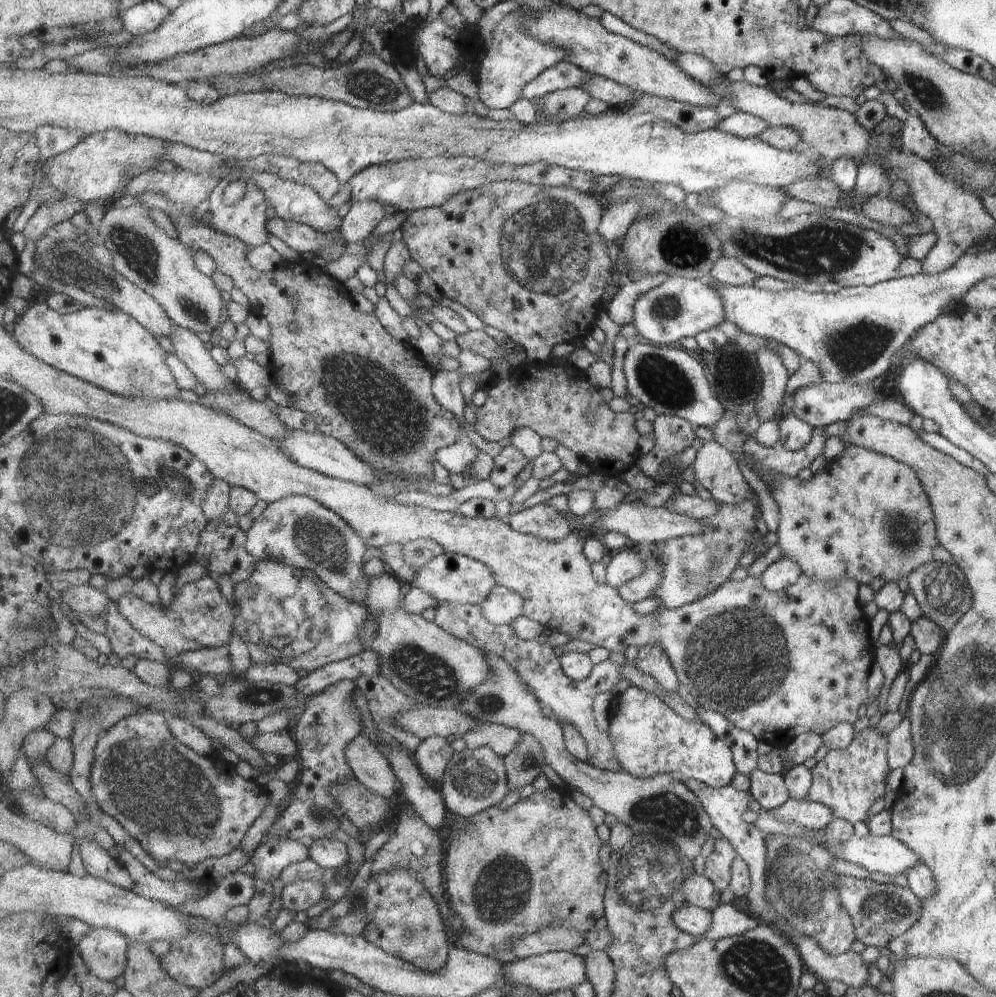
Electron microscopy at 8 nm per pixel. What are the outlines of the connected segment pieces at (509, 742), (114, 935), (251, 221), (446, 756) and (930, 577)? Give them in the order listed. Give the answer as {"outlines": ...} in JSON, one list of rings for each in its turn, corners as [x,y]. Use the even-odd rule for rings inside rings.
{"outlines":[[[[485,723],[467,732],[460,744],[467,744],[470,749],[478,747],[493,748],[500,756],[507,757],[523,741],[523,732],[518,728],[507,727],[498,723]]],[[[102,927],[87,934],[77,949],[90,972],[115,981],[127,971],[131,941],[119,930]]],[[[232,174],[231,176],[226,176],[212,192],[209,202],[211,208],[206,220],[210,225],[224,231],[226,234],[240,238],[251,247],[259,247],[269,242],[271,232],[269,230],[268,210],[271,209],[271,206],[267,199],[266,191],[254,179],[251,179],[248,175],[236,177]],[[239,179],[248,184],[248,194],[241,203],[234,206],[226,206],[224,192],[226,192],[226,188],[230,186],[232,181],[239,181]]],[[[436,735],[426,739],[414,752],[423,773],[440,790],[444,786],[447,770],[456,754],[455,749],[456,746],[450,743],[448,738]]],[[[953,560],[947,563],[932,561],[913,570],[908,577],[910,593],[918,602],[922,616],[935,622],[939,628],[949,631],[964,613],[971,609],[973,603],[972,590],[966,580],[966,575]]]]}

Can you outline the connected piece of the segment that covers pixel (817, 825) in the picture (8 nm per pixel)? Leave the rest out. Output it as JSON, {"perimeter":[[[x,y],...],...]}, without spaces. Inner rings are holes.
{"perimeter":[[[789,798],[771,814],[779,821],[797,824],[807,831],[820,831],[834,819],[832,809],[807,798],[801,801]]]}

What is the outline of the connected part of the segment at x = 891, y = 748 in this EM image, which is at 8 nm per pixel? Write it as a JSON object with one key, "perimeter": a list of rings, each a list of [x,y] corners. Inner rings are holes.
{"perimeter":[[[905,717],[887,736],[887,761],[889,768],[903,769],[910,764],[914,756],[911,720]]]}

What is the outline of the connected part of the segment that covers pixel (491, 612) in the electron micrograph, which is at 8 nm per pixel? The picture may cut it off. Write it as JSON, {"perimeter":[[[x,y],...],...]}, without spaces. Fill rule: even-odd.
{"perimeter":[[[498,585],[491,597],[480,606],[491,623],[510,625],[524,615],[526,599],[519,592]]]}

